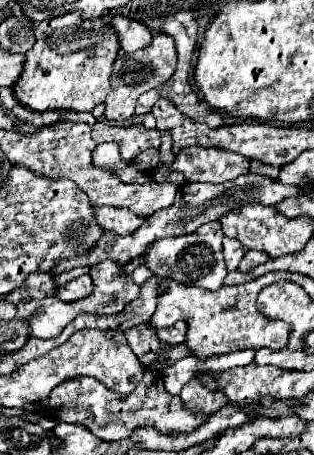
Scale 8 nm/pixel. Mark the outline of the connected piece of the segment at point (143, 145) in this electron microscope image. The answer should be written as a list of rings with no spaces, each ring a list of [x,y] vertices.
[[[100,124],[98,130],[106,130],[106,140],[116,142],[120,146],[124,162],[134,160],[138,154],[142,154],[148,148],[160,148],[160,132],[146,130],[142,124],[134,124],[130,128]]]

